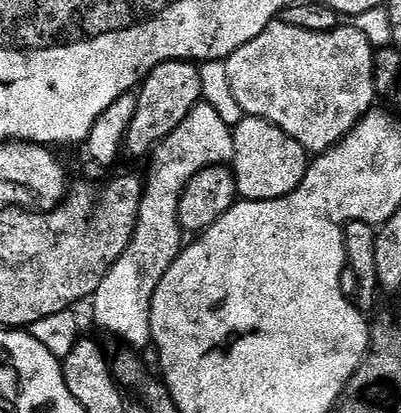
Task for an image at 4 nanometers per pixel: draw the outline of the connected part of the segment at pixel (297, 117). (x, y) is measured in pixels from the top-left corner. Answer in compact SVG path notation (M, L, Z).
M274 22L262 30L258 38L234 50L224 65L234 98L238 98L238 106L242 106L244 113L273 123L301 143L309 154L319 154L333 148L343 136L350 134L352 127L367 112L373 111L375 104L372 103L378 99L374 86L373 55L374 49L366 34L358 34L358 30L353 28L341 26L332 32L311 32Z

